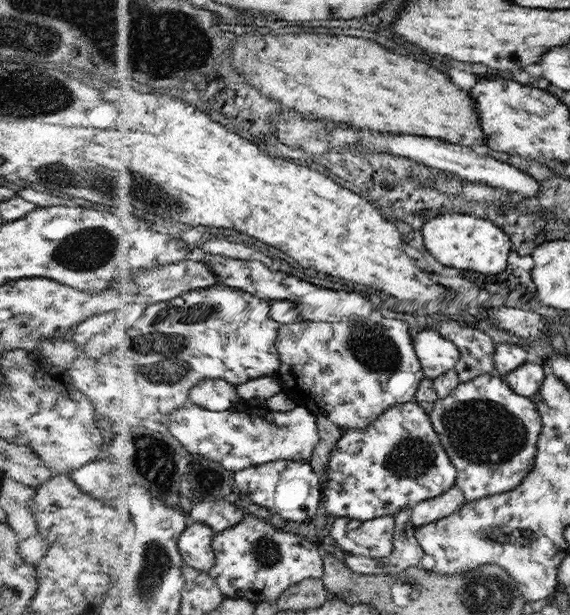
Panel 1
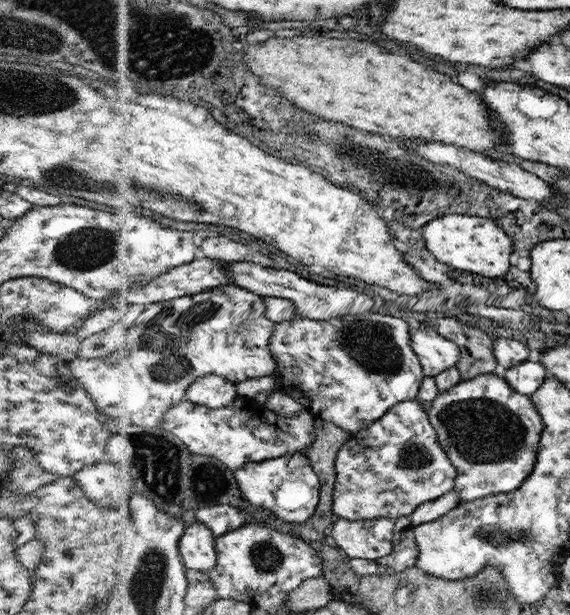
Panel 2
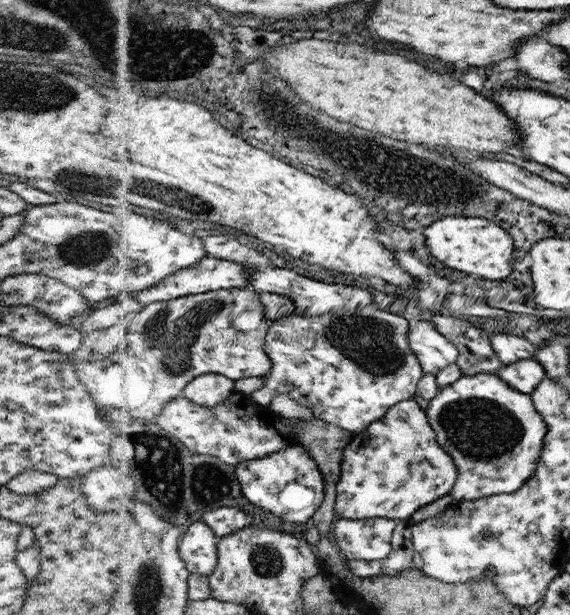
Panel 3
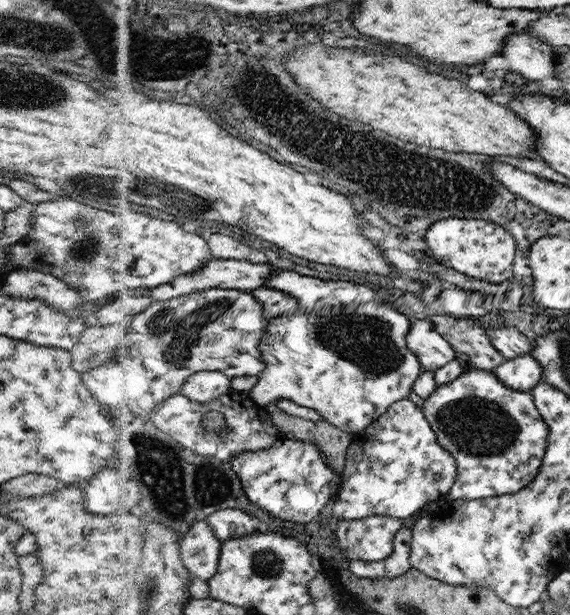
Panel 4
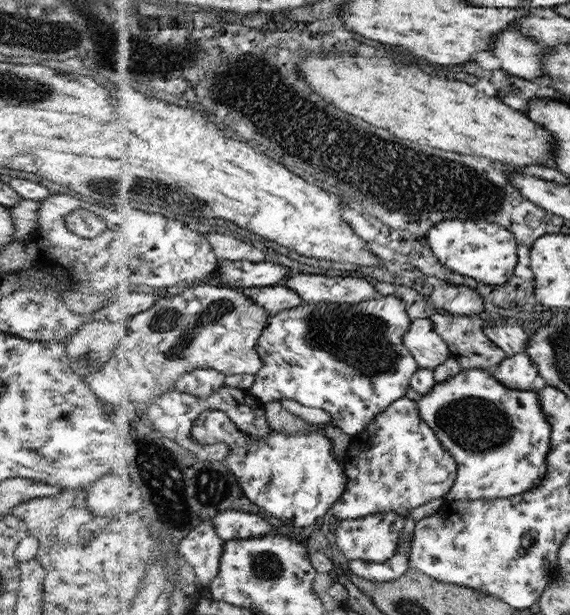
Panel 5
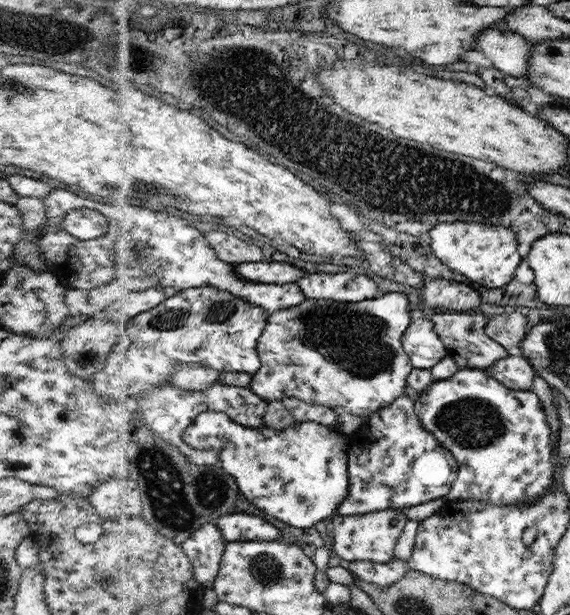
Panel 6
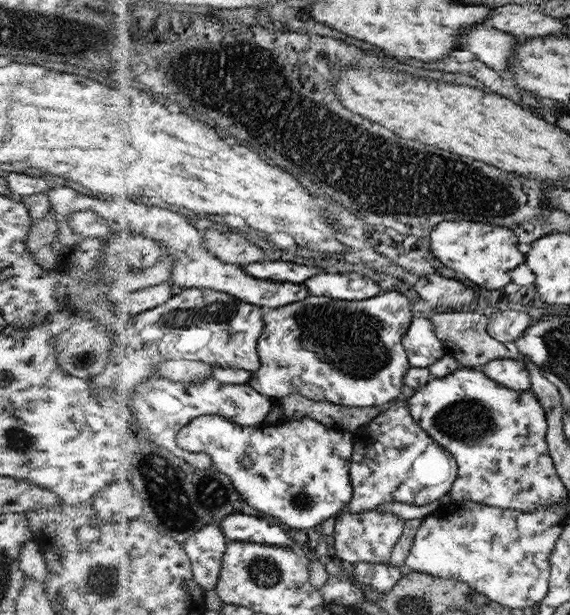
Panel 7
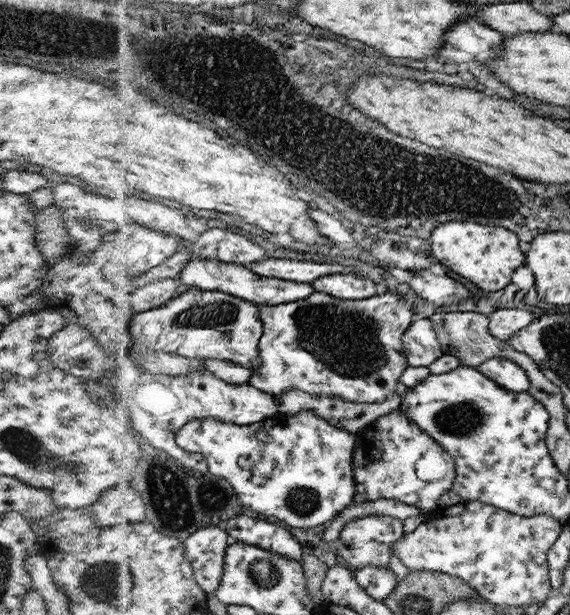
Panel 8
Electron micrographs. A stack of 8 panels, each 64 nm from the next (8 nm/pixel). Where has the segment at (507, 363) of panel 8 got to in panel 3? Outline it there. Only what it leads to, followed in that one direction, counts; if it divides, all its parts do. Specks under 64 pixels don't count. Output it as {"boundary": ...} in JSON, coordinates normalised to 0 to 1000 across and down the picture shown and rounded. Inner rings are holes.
{"boundary":[[[935,580],[919,582],[896,592],[882,592],[868,610],[905,637],[932,639],[954,616],[953,595]]]}

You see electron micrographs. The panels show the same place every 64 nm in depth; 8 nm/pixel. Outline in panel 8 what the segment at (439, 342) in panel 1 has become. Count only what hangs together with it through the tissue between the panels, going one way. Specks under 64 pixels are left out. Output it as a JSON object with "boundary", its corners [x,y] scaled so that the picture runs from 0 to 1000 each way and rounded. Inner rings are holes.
{"boundary":[[[739,517],[723,524],[711,541],[711,572],[718,572],[718,595],[749,595],[770,584],[777,567],[765,551],[758,522]]]}

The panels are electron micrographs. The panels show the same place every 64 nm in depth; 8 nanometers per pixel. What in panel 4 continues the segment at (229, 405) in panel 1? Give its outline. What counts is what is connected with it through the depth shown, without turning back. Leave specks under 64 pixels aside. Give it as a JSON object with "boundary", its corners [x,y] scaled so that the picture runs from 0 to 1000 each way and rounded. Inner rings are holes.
{"boundary":[[[367,602],[339,607],[325,620],[316,641],[342,650],[346,655],[370,657],[407,634],[402,611],[384,603]]]}

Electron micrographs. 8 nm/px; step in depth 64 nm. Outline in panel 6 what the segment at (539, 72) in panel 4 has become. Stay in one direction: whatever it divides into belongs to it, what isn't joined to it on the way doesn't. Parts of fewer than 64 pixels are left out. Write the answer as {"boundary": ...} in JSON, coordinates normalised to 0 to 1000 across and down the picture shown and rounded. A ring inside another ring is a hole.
{"boundary":[[[854,46],[837,59],[830,81],[840,81],[863,101],[863,111],[907,127],[921,124],[933,81],[932,72],[911,55],[889,49]]]}

